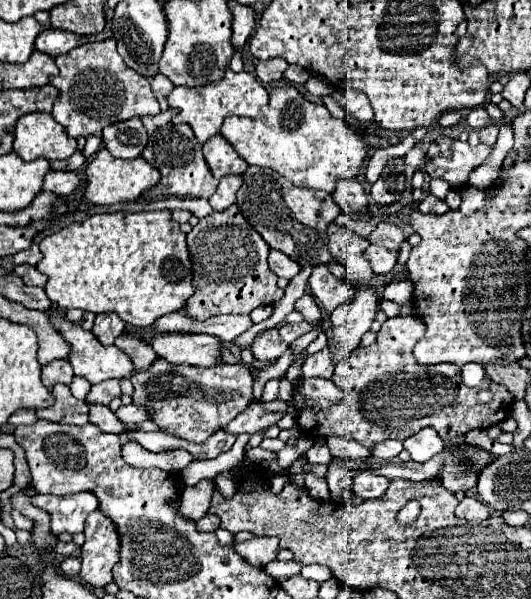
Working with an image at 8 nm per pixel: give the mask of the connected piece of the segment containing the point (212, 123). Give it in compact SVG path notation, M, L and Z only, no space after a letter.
M228 72L224 74L222 80L206 84L206 86L196 86L196 88L186 88L186 86L176 86L170 96L168 96L168 106L178 108L180 116L184 118L186 124L194 130L196 140L202 144L206 138L214 136L220 132L222 120L226 116L248 116L248 118L258 118L260 108L268 102L268 90L264 88L262 82L254 74L248 72Z

